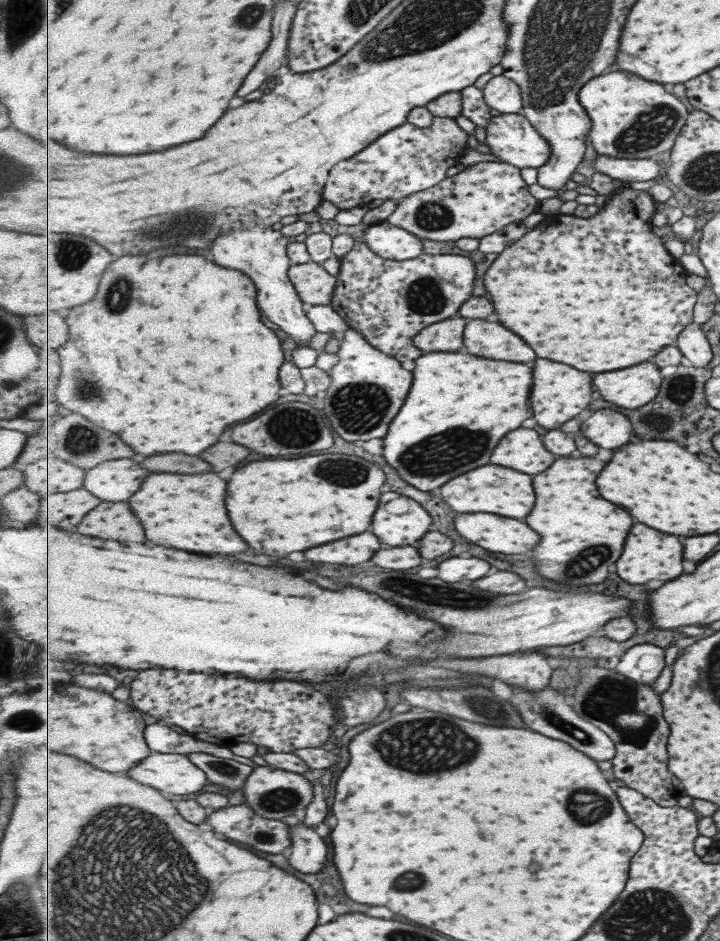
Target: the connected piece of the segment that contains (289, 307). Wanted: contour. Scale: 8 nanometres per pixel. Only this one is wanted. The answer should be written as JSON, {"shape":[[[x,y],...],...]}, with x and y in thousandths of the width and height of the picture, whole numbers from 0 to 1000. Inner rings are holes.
{"shape":[[[357,240],[307,249],[296,257],[293,268],[301,281],[340,289],[357,304],[357,319],[363,319],[363,332],[368,332],[376,338],[376,342],[382,342],[411,366],[424,366],[419,370],[428,370],[426,366],[435,361],[440,351],[432,339],[426,338],[426,323],[418,319],[411,303],[400,292],[407,282],[401,274],[401,260],[401,253],[389,244],[378,244],[374,240]]]}

